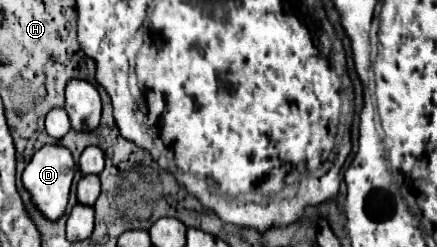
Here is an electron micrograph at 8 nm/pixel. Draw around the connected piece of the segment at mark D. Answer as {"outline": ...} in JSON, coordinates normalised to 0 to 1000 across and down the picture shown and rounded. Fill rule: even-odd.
{"outline":[[[105,583],[96,591],[69,648],[69,664],[59,672],[55,704],[50,704],[50,737],[64,761],[64,777],[73,785],[73,818],[82,826],[82,842],[110,883],[110,891],[133,891],[156,826],[156,785],[160,785],[160,745],[169,721],[169,640],[165,615],[156,599],[146,599],[142,583]]]}

